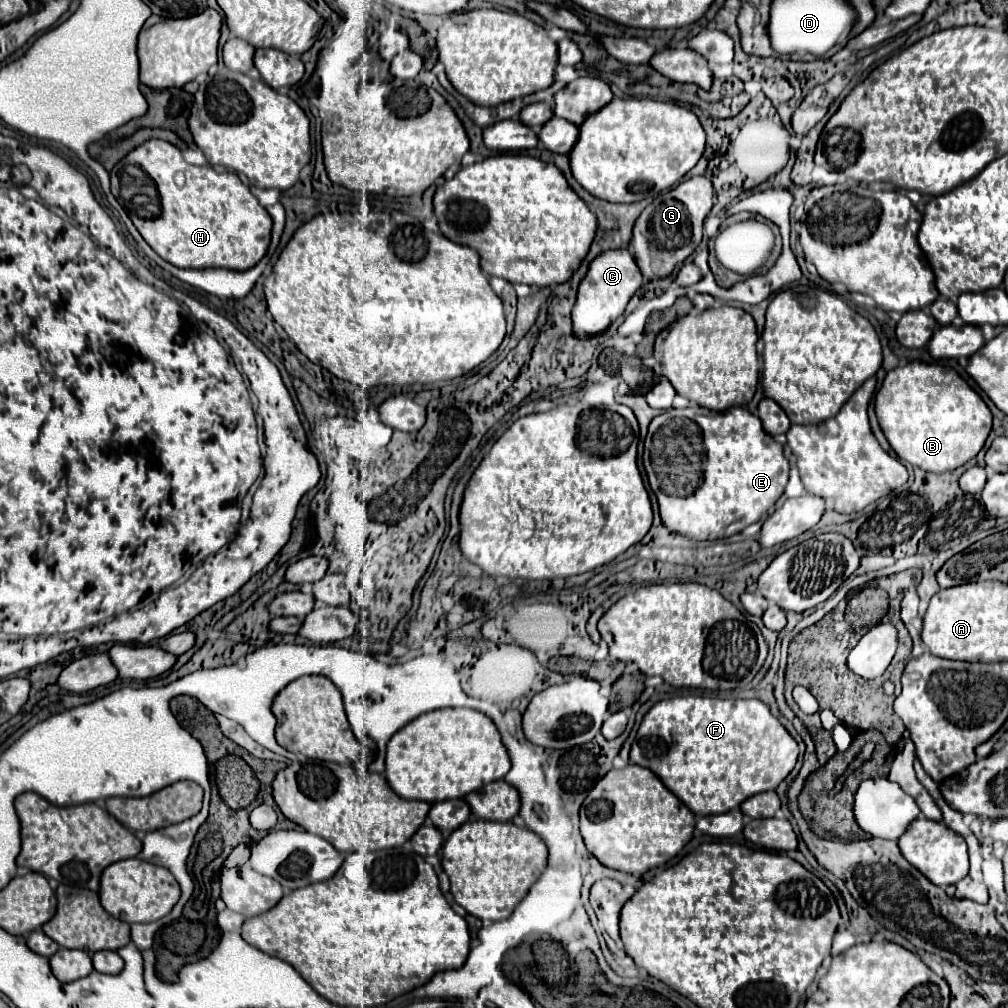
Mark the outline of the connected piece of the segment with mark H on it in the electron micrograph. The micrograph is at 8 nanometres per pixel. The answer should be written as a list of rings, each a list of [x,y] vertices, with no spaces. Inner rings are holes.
[[[149,139],[149,141],[145,141],[143,145],[139,145],[137,149],[133,149],[127,157],[123,157],[123,159],[121,159],[121,161],[113,167],[113,171],[111,171],[111,193],[113,193],[113,195],[117,195],[119,203],[123,205],[123,209],[127,211],[127,215],[131,217],[133,225],[135,225],[135,227],[137,227],[137,231],[143,235],[143,239],[145,239],[145,241],[147,241],[147,243],[149,243],[149,245],[157,251],[157,255],[159,255],[161,259],[169,261],[169,263],[171,263],[171,265],[175,265],[175,267],[193,267],[193,269],[205,269],[205,267],[225,267],[225,269],[245,271],[245,269],[255,267],[255,265],[263,259],[263,255],[267,253],[267,249],[269,249],[273,219],[271,219],[271,215],[267,213],[267,209],[259,205],[257,197],[255,197],[255,195],[249,191],[249,187],[247,187],[247,185],[239,179],[239,175],[229,173],[229,171],[225,171],[225,173],[217,173],[211,165],[203,165],[203,167],[189,165],[189,163],[183,159],[181,151],[179,151],[175,145],[167,143],[167,141],[161,141],[161,139]]]

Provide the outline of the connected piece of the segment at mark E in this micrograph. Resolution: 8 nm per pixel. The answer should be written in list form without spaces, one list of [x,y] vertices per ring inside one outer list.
[[[699,405],[687,409],[667,409],[657,415],[645,437],[643,465],[649,485],[659,501],[663,523],[673,531],[691,539],[725,539],[741,533],[765,513],[783,495],[789,481],[789,461],[783,455],[783,445],[777,443],[761,425],[761,419],[743,407],[727,411],[709,411]]]

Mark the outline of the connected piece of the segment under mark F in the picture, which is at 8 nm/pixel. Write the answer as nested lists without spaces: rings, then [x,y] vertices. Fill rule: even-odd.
[[[711,693],[676,695],[653,705],[631,747],[631,763],[651,769],[691,811],[697,809],[693,811],[695,815],[727,813],[757,793],[777,789],[777,785],[793,771],[797,759],[797,741],[771,713],[767,703],[759,699],[721,699]]]

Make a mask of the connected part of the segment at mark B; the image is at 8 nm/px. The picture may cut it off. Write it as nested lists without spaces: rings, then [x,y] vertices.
[[[913,361],[887,373],[875,397],[879,425],[901,461],[943,473],[971,461],[991,431],[991,411],[981,395],[951,367]]]

